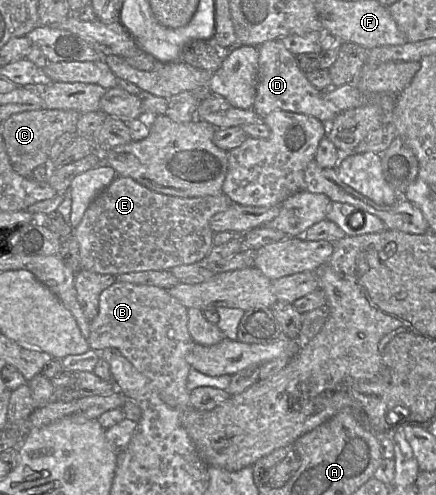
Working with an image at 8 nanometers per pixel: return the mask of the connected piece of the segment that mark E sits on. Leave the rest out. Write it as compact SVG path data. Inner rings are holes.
M130 177L116 178L89 204L78 226L72 230L80 252L80 270L118 276L141 271L171 270L180 265L201 263L213 247L210 219L226 211L231 204L224 194L182 198L157 193Z

